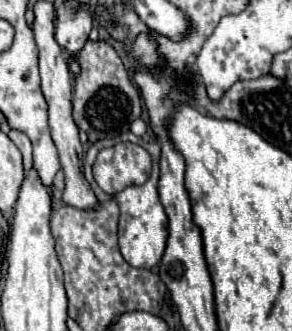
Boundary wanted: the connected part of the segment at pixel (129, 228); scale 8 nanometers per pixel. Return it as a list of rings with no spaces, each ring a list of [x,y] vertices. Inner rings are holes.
[[[140,137],[136,139],[138,145],[144,145],[144,149],[152,155],[152,173],[150,179],[140,185],[140,187],[126,187],[120,191],[114,199],[118,201],[120,207],[120,221],[118,221],[118,245],[120,253],[130,263],[132,267],[142,267],[142,269],[152,269],[154,265],[160,263],[164,249],[166,249],[166,239],[168,239],[168,219],[164,213],[164,207],[158,199],[158,159],[160,159],[160,145],[158,143],[144,143]]]

